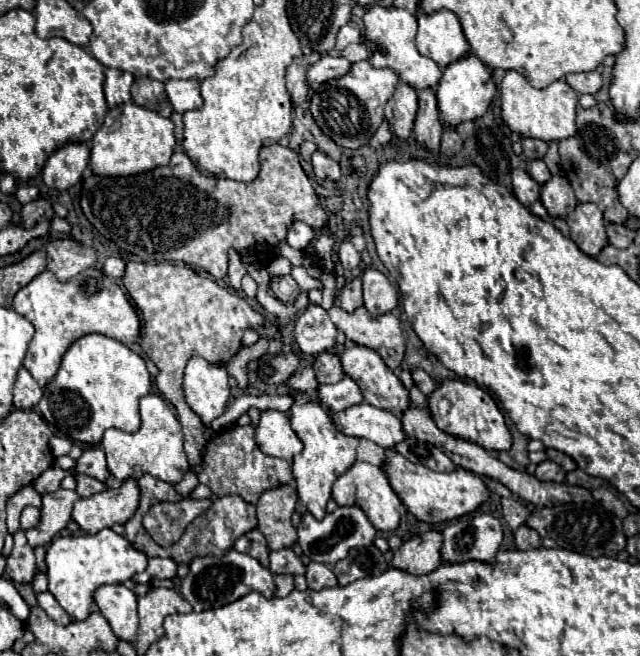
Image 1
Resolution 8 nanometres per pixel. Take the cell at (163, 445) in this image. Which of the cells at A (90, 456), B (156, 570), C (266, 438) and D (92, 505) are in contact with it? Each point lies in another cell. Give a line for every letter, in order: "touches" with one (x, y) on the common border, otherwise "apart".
A: touches (105, 458)
B: apart
C: apart
D: touches (130, 477)

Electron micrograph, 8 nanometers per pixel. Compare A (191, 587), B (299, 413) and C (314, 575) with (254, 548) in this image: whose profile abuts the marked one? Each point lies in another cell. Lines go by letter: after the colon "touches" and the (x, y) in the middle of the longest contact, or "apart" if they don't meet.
A: touches (251, 556)
B: apart
C: apart

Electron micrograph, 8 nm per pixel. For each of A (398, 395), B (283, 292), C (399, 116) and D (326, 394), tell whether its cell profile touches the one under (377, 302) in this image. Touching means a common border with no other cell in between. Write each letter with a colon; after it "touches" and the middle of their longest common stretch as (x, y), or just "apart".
A: apart
B: apart
C: apart
D: apart

